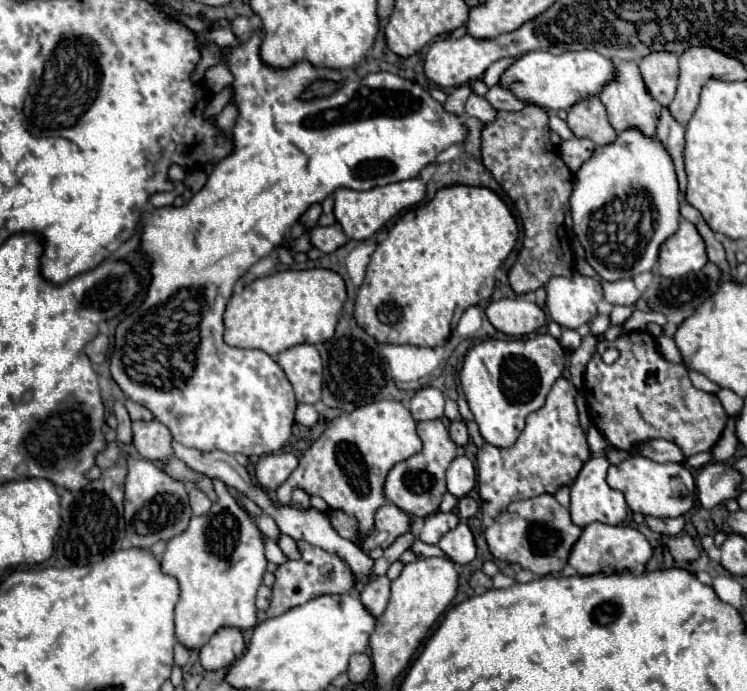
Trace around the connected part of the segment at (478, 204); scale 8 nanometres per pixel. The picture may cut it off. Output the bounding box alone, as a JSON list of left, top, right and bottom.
[355,184,519,346]

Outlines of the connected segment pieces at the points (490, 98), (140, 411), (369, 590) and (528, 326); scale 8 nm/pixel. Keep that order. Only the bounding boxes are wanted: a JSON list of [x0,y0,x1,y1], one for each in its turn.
[[485,84,527,110],[125,400,153,420],[359,576,389,618],[485,298,545,336]]

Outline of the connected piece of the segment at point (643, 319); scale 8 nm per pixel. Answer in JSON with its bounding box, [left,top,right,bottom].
[623,310,665,334]

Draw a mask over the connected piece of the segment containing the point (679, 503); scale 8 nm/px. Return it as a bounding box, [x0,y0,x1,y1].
[607,456,695,518]

